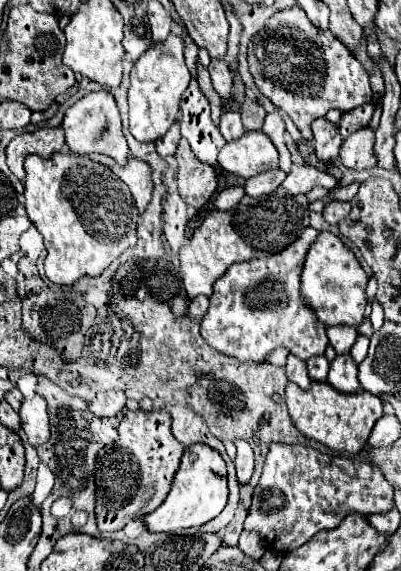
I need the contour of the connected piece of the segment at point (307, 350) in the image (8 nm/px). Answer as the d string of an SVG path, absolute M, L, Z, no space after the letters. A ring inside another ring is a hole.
M306 227L306 231L284 251L262 259L234 263L226 275L214 283L210 307L200 327L206 343L226 355L254 365L264 363L280 345L290 349L290 353L302 361L314 355L324 355L328 343L326 325L318 323L318 319L302 307L300 299L300 271L304 255L316 235L318 231L314 227Z

